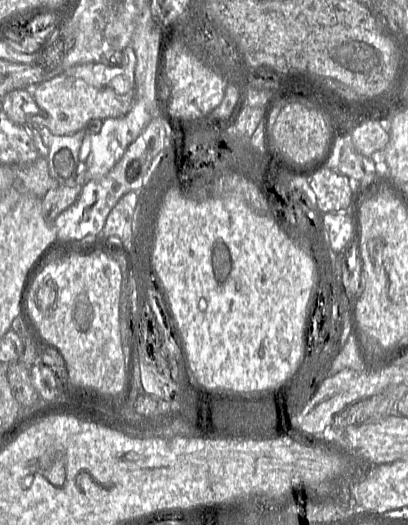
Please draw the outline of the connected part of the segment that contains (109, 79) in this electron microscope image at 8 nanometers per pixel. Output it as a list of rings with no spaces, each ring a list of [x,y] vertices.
[[[130,43],[122,52],[121,64],[78,64],[33,87],[33,98],[41,114],[31,116],[23,126],[30,133],[40,156],[47,157],[54,136],[70,135],[95,120],[118,118],[128,112],[134,97],[136,55]]]

